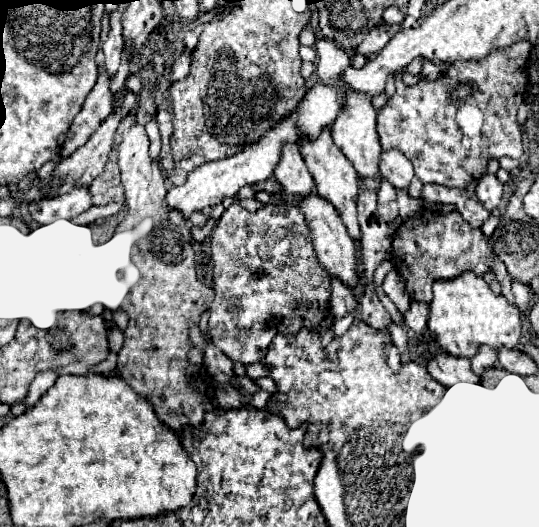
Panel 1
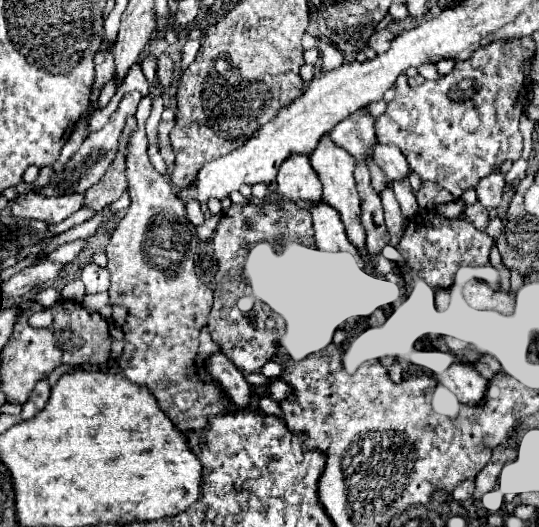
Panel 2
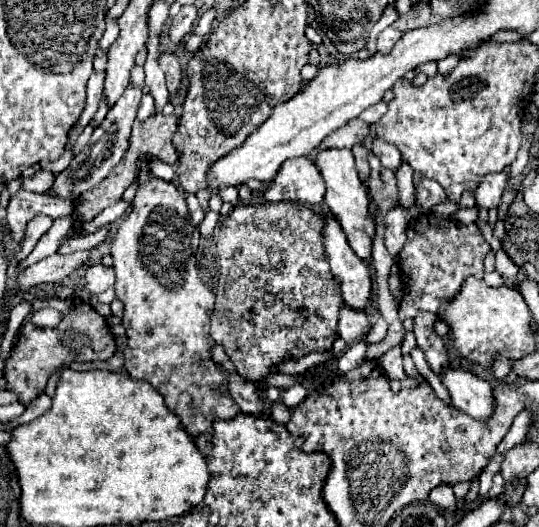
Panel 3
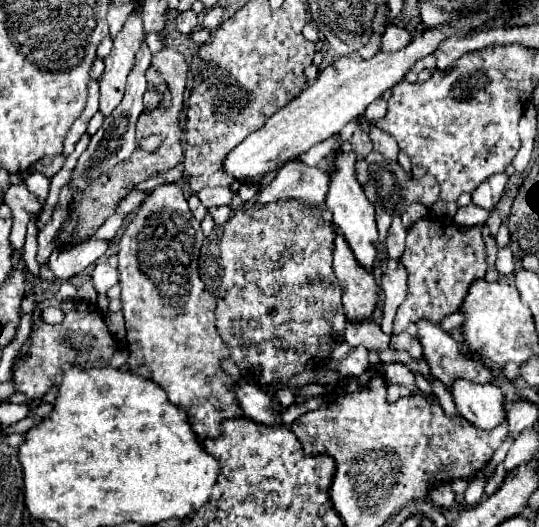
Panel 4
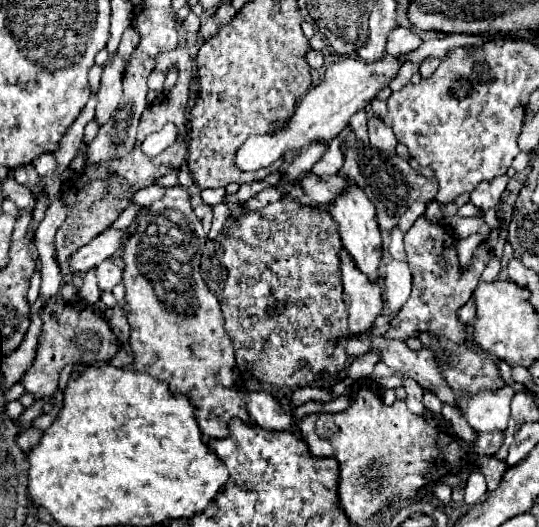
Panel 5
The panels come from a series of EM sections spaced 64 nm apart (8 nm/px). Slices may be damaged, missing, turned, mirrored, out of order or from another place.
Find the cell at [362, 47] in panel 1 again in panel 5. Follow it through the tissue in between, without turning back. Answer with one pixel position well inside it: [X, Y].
[402, 41]

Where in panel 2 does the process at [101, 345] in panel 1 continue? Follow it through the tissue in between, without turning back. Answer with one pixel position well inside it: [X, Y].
[77, 337]

